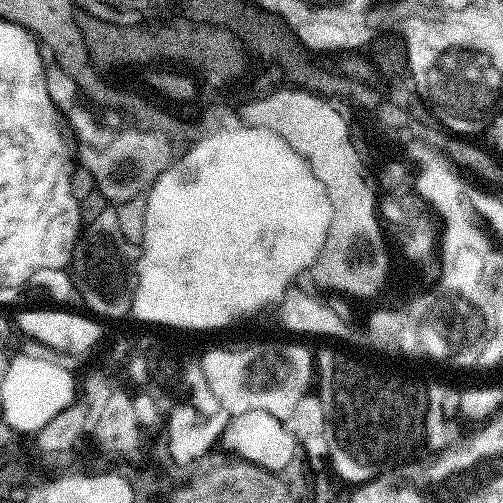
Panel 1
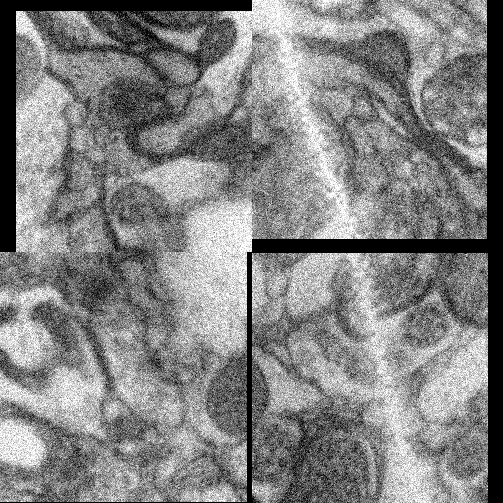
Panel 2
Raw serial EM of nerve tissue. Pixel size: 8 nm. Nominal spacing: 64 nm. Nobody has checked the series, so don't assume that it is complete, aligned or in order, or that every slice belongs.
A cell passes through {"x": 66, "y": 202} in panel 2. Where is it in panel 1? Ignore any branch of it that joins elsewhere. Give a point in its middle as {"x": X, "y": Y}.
{"x": 82, "y": 184}

